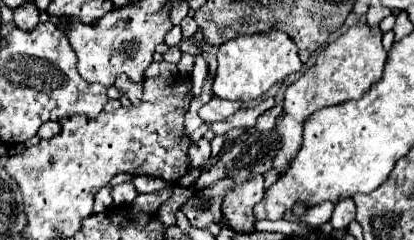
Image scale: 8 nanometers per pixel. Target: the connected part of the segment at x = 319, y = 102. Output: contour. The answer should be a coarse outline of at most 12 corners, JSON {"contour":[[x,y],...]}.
{"contour":[[355,24],[285,90],[275,130],[287,170],[303,122],[381,78],[381,28]]}

